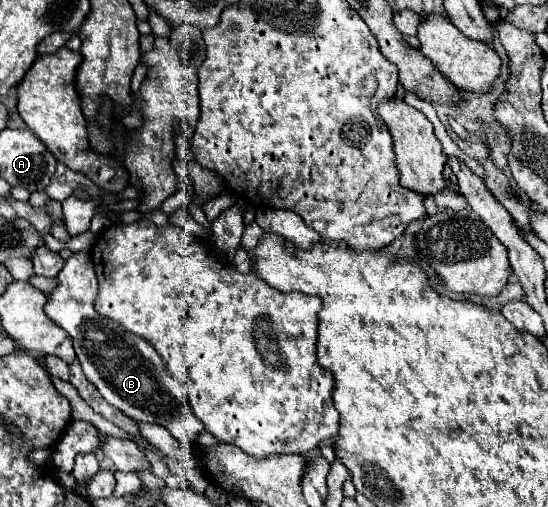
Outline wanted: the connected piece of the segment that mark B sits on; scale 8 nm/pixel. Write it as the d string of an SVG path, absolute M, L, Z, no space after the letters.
M77 251L57 275L59 285L49 293L45 313L51 321L59 323L73 339L73 347L87 379L99 389L99 393L127 417L137 423L163 425L183 449L197 445L197 437L205 431L201 421L191 413L187 405L187 389L171 377L163 365L163 359L151 343L131 331L125 331L117 321L101 317L93 303L97 297L97 277L89 253Z

